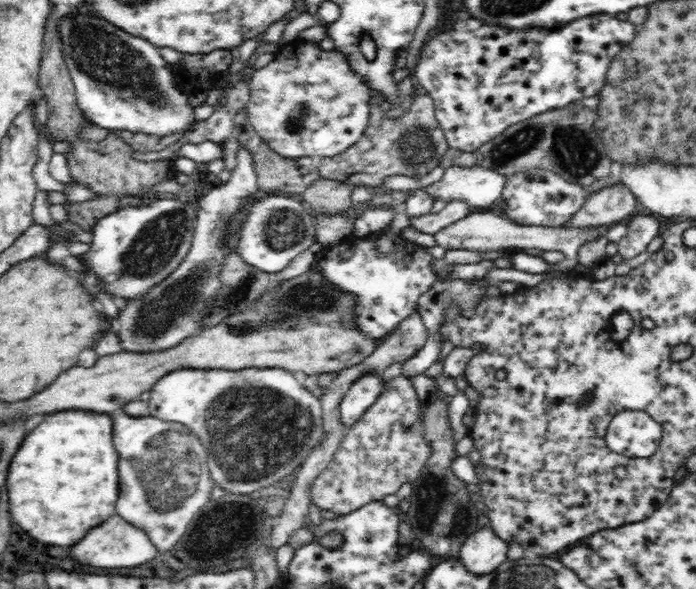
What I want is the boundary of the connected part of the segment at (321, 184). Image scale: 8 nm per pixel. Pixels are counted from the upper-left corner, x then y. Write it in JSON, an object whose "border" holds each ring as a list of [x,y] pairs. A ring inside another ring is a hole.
{"border":[[[320,176],[298,197],[310,204],[316,213],[338,213],[350,208],[354,186]]]}

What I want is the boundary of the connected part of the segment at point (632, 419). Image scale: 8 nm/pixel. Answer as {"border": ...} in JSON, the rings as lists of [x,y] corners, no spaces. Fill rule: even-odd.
{"border":[[[625,411],[618,414],[607,429],[607,446],[631,459],[648,460],[661,446],[662,426],[646,412]]]}

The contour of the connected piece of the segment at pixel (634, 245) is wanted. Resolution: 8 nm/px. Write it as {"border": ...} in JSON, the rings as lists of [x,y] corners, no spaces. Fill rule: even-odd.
{"border":[[[635,214],[625,222],[628,225],[628,234],[617,242],[617,253],[623,261],[642,254],[660,230],[658,220],[650,215]]]}

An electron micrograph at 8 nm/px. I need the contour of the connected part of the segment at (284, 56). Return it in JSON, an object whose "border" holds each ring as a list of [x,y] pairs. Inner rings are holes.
{"border":[[[292,40],[268,66],[255,70],[249,82],[250,100],[247,116],[262,139],[276,153],[288,157],[331,157],[356,144],[365,133],[370,116],[370,98],[374,90],[361,74],[347,62],[342,50],[322,50],[318,44]]]}

